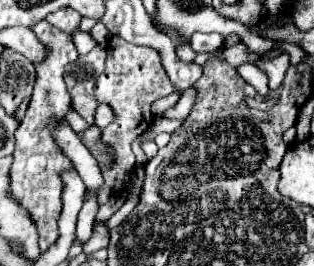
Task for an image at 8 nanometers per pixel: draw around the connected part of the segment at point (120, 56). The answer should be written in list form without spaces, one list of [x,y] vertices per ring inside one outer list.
[[[112,36],[108,44],[114,44],[114,46],[108,50],[106,70],[104,70],[104,74],[100,74],[96,79],[94,94],[99,104],[110,104],[114,108],[114,120],[108,128],[102,130],[102,138],[104,138],[104,142],[108,142],[108,146],[112,146],[112,150],[116,154],[116,162],[114,162],[112,170],[104,172],[106,186],[100,192],[100,202],[102,204],[112,194],[120,192],[132,176],[132,168],[136,164],[134,152],[132,152],[132,142],[140,134],[144,134],[144,130],[148,130],[148,126],[152,122],[150,104],[156,98],[174,92],[174,88],[168,82],[168,76],[162,68],[162,58],[160,58],[158,50],[154,50],[150,46],[130,44],[126,40],[120,40],[118,36]]]

